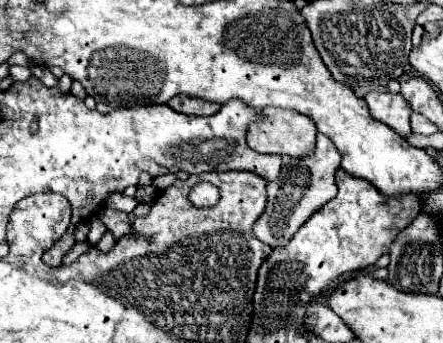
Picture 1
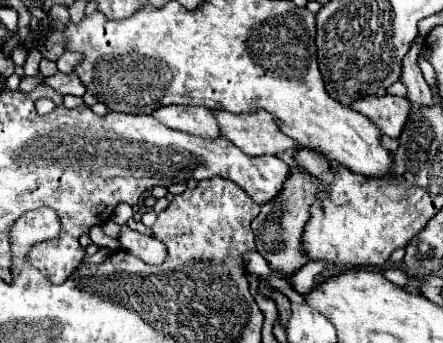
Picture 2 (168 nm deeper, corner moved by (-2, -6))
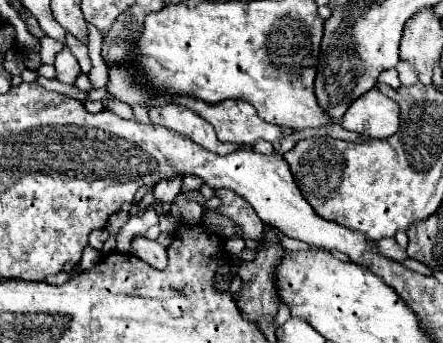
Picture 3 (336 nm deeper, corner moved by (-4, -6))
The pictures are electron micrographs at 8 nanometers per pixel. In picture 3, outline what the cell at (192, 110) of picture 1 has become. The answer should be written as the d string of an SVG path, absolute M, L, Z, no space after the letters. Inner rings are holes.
M169 105L169 107L161 107L161 109L149 109L149 117L155 125L163 125L175 133L179 133L185 139L191 139L193 143L197 143L199 147L217 153L217 155L229 155L237 149L241 149L241 145L227 145L221 143L215 133L213 127L201 119L197 113L189 111L187 107L181 105Z

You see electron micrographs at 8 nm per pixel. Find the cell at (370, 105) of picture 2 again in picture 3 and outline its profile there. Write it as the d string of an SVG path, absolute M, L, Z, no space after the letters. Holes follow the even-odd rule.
M377 89L367 91L361 99L351 103L341 125L343 129L365 137L387 139L399 129L399 105Z

